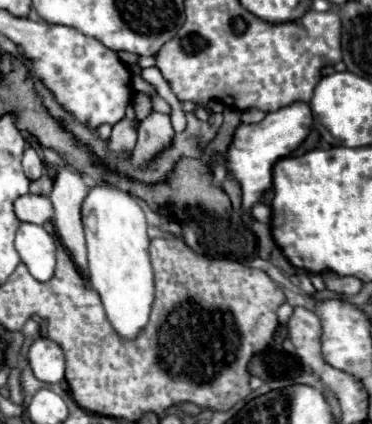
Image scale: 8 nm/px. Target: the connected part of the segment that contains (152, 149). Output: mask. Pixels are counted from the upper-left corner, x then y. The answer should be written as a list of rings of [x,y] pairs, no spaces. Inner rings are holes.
[[[153,112],[139,124],[139,140],[133,150],[133,166],[141,168],[149,164],[155,156],[159,156],[163,150],[171,146],[175,132],[171,128],[171,120],[167,114]]]

